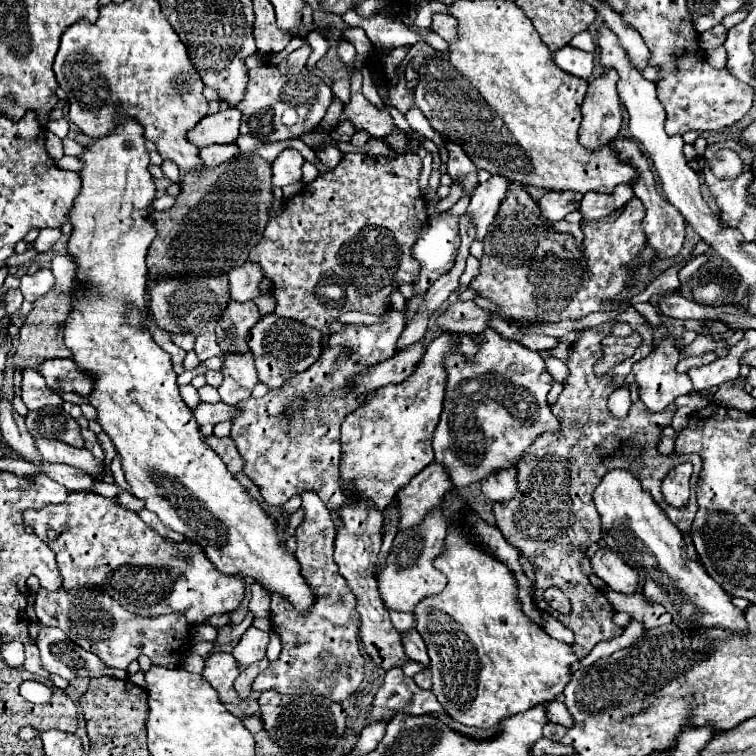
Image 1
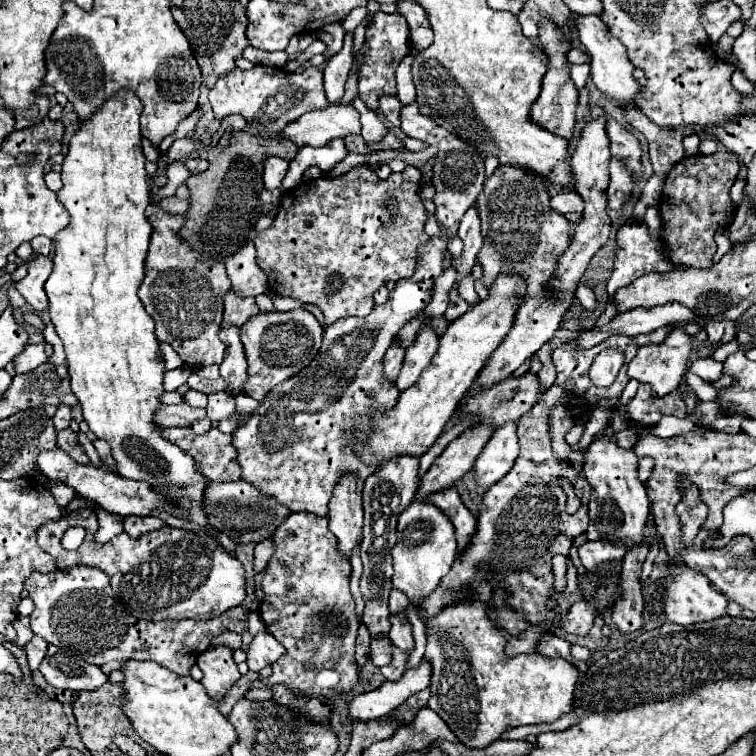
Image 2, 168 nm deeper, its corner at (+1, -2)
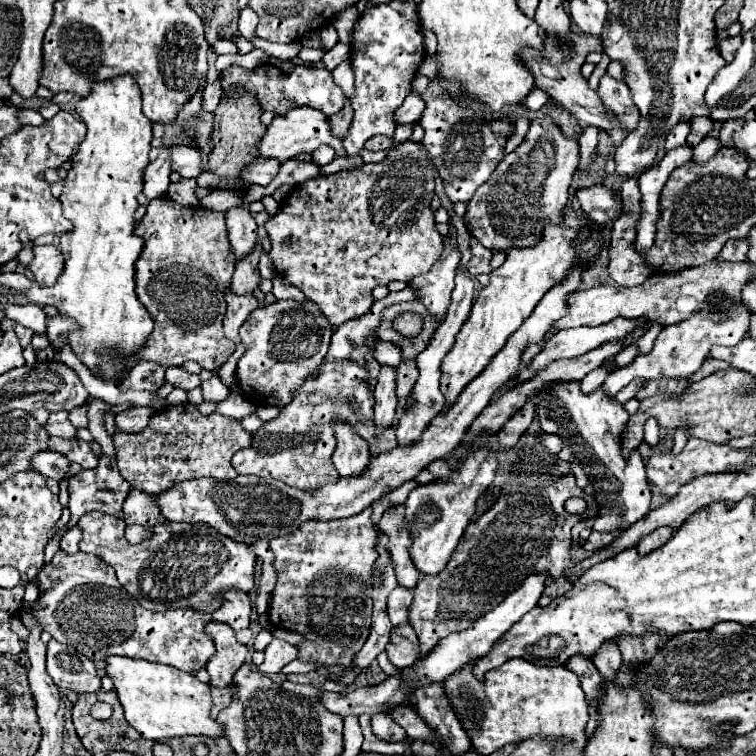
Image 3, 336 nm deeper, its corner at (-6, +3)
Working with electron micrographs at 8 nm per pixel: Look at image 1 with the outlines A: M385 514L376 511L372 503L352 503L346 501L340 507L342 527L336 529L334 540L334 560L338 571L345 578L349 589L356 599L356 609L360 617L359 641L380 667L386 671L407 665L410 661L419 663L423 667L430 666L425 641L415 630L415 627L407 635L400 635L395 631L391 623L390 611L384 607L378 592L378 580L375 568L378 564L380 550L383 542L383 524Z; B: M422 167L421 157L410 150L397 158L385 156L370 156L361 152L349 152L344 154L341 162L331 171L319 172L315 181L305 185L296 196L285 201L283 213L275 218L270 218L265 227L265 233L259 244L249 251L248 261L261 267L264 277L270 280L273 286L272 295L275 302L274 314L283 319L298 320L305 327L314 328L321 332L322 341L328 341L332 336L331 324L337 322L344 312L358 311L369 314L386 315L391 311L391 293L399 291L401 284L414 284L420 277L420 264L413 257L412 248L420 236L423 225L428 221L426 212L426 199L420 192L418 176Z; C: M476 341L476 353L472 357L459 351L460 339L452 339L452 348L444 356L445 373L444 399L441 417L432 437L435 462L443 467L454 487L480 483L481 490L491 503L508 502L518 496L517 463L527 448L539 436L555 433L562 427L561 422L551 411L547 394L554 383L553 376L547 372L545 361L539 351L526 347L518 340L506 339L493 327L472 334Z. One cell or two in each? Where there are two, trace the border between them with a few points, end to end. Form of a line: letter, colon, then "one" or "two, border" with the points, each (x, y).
A: two, border (402, 635), (401, 643), (404, 653), (410, 660)
B: one
C: two, border (515, 467), (512, 466), (492, 474), (480, 483)

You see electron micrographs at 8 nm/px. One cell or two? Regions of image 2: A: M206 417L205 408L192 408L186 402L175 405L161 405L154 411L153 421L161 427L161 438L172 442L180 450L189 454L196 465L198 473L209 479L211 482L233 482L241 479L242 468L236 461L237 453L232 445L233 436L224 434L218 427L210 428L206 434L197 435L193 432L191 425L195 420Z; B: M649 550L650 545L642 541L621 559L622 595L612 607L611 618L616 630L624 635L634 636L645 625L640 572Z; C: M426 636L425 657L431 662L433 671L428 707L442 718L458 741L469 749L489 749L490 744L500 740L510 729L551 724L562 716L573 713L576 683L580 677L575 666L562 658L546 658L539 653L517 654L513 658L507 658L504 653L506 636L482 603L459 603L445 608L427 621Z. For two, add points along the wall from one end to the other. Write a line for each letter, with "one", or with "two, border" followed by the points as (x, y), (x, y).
A: two, border (190, 427), (169, 426), (161, 429)
B: one
C: one

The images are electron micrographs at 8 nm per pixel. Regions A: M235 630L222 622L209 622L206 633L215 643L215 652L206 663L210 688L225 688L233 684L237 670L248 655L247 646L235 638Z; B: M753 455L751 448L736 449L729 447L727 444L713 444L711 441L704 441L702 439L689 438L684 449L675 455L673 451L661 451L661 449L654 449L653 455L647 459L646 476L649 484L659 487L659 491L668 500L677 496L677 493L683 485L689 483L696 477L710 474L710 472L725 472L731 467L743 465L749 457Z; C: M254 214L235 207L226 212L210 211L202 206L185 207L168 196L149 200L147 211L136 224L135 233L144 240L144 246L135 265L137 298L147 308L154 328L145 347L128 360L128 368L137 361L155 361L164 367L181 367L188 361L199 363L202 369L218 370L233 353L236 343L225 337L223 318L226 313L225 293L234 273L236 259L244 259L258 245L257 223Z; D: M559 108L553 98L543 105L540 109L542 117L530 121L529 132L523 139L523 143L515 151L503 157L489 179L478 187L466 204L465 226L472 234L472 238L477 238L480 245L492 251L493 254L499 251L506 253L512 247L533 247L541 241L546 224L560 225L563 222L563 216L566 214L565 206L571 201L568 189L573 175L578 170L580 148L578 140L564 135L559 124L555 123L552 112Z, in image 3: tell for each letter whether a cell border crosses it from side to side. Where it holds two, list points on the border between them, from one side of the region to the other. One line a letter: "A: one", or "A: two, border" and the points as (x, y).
A: one
B: one
C: two, border (225, 212), (224, 219), (227, 238), (232, 253), (236, 258)
D: one

